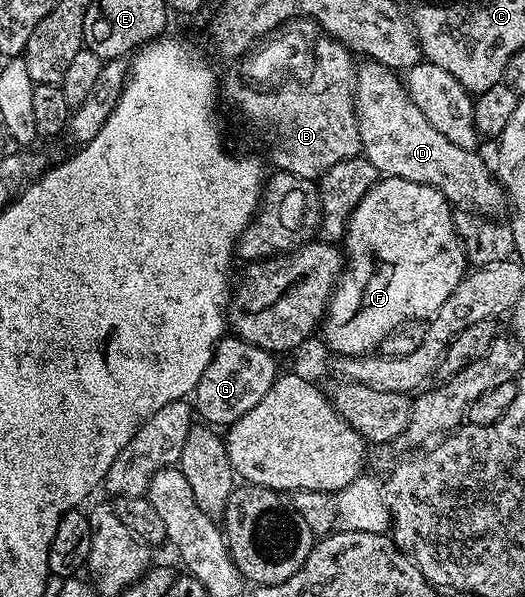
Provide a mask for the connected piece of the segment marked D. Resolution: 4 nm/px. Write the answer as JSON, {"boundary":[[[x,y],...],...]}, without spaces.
{"boundary":[[[363,61],[358,64],[355,73],[355,116],[361,133],[361,155],[372,163],[380,176],[405,181],[417,181],[421,185],[429,185],[437,189],[447,198],[447,202],[463,209],[478,211],[488,217],[498,216],[499,210],[505,207],[505,192],[498,178],[483,164],[483,159],[475,151],[461,149],[461,145],[453,145],[445,133],[437,133],[429,121],[425,121],[425,113],[417,109],[407,96],[407,88],[396,72],[385,65],[374,61]]]}

